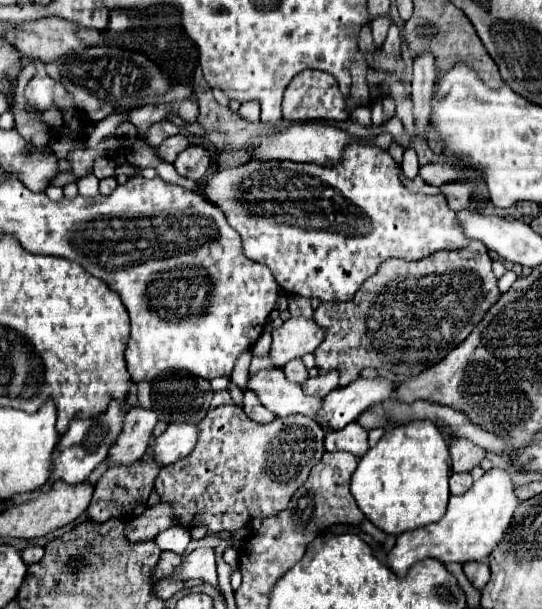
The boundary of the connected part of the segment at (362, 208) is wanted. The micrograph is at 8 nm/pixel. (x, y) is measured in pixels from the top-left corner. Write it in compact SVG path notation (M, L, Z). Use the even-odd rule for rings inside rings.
M353 142L349 144L349 148L345 148L339 164L335 166L317 166L317 164L297 164L297 162L257 162L257 160L249 160L247 164L239 166L239 168L227 168L221 172L213 172L211 178L207 180L207 184L201 186L201 192L207 200L211 200L217 208L221 208L227 216L227 222L239 232L241 240L243 240L243 252L247 258L265 264L277 284L295 296L305 296L305 298L319 298L319 300L351 300L355 296L355 292L361 288L361 284L371 278L373 274L377 274L379 266L387 260L387 258L403 258L403 260L421 260L425 256L431 256L433 252L439 250L461 250L465 246L469 246L469 238L461 232L461 228L457 228L457 212L453 212L447 206L447 200L443 196L429 196L429 194L421 194L421 192L409 192L403 182L401 182L401 172L399 172L399 164L389 156L389 152L377 152L377 148L373 148L371 144L361 144L361 142Z

